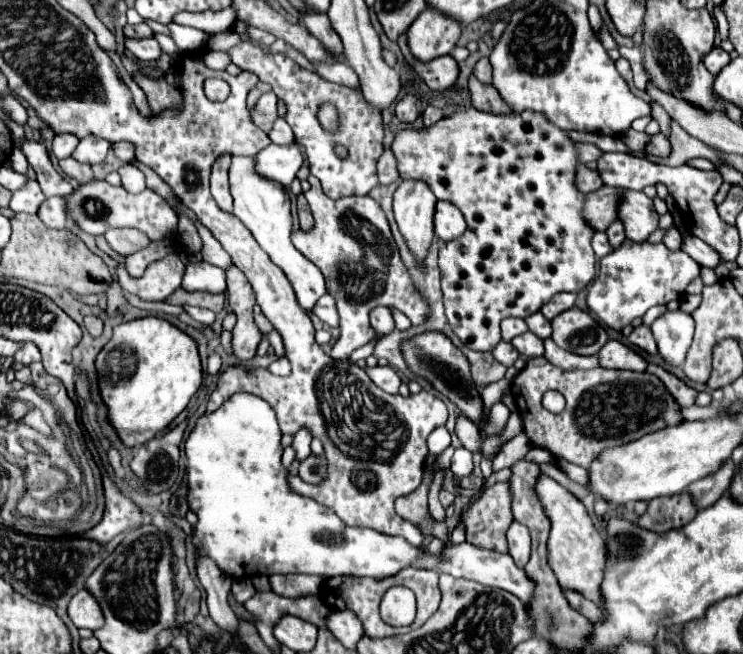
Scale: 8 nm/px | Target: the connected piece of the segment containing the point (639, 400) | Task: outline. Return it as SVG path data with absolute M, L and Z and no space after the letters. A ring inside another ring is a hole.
M534 357L526 363L522 373L514 377L510 391L530 445L584 469L588 469L604 449L630 443L650 431L682 423L680 407L668 389L656 375L646 371L564 371L550 365L544 357ZM546 391L558 391L564 395L566 409L562 413L550 413L542 407L542 395Z

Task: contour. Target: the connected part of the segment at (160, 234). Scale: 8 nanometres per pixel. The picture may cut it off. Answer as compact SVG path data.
M92 181L80 185L78 189L74 189L74 193L70 193L64 199L78 227L94 237L104 235L108 229L122 229L122 227L134 227L146 233L150 241L158 241L176 233L176 225L178 225L176 213L160 195L156 195L150 189L144 189L138 195L130 195L122 187L112 187L106 181Z

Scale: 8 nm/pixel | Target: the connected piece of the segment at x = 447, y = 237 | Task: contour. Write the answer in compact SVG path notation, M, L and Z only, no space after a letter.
M438 201L434 225L436 225L436 237L440 237L446 243L458 239L468 227L464 221L464 215L458 209L454 209L452 203L446 203L446 201Z

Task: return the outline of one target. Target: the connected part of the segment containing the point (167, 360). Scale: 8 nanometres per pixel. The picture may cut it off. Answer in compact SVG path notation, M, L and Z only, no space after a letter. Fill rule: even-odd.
M156 317L116 325L112 339L96 355L94 367L108 421L130 449L164 431L202 385L202 365L194 339Z

